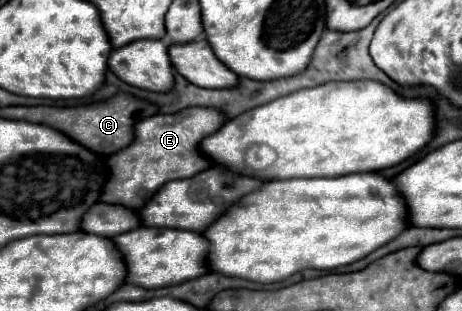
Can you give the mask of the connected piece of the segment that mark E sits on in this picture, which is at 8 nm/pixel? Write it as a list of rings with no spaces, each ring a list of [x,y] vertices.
[[[197,106],[185,108],[175,114],[157,114],[137,122],[137,138],[133,146],[119,150],[107,160],[111,178],[105,186],[101,202],[121,202],[123,206],[133,206],[135,210],[139,210],[139,206],[145,206],[153,198],[153,194],[157,194],[159,188],[167,182],[191,178],[193,174],[207,170],[209,166],[213,166],[213,162],[201,152],[199,144],[203,138],[215,134],[227,120],[227,114],[219,108]]]

